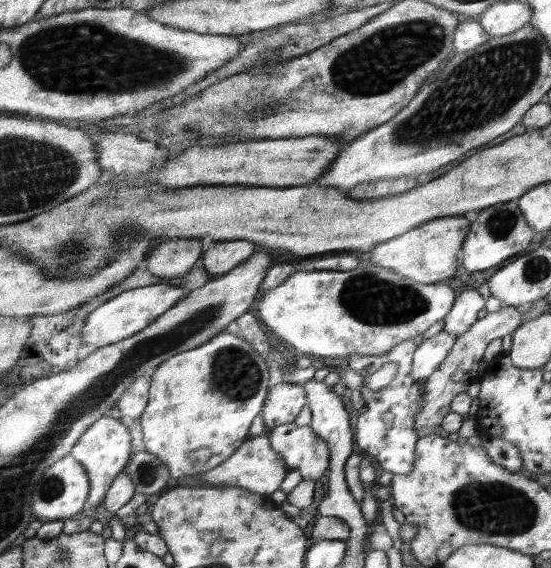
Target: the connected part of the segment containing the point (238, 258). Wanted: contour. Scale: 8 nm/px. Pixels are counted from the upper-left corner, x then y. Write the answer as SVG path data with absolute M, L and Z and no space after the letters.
M227 240L214 243L209 250L202 255L204 267L214 277L227 274L243 264L255 253L253 242Z

